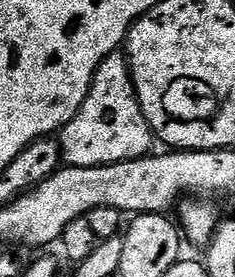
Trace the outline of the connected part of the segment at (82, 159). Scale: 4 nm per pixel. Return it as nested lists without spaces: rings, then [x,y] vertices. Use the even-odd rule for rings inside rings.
[[[112,54],[96,69],[88,97],[84,105],[80,105],[76,117],[72,117],[69,125],[60,132],[62,162],[67,167],[123,163],[151,154],[153,143],[156,143],[156,136],[138,104],[129,62],[125,54]]]

